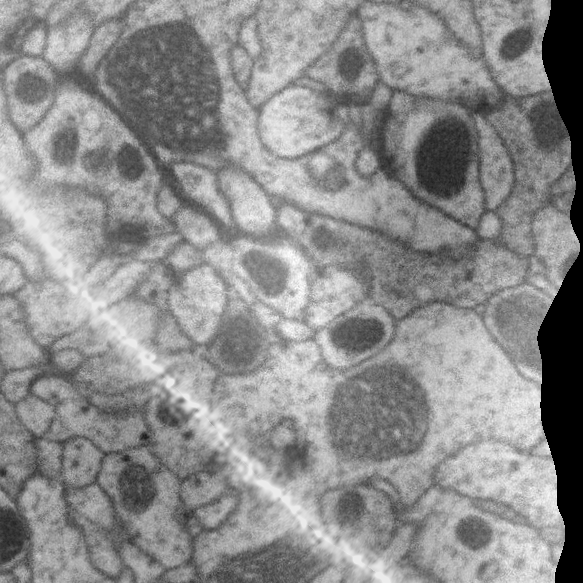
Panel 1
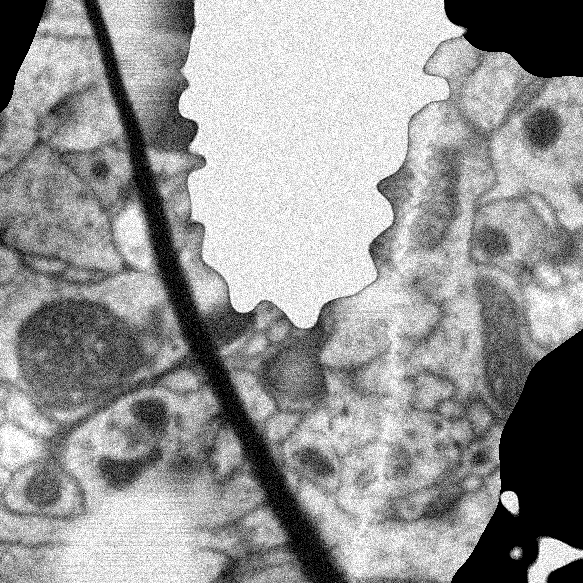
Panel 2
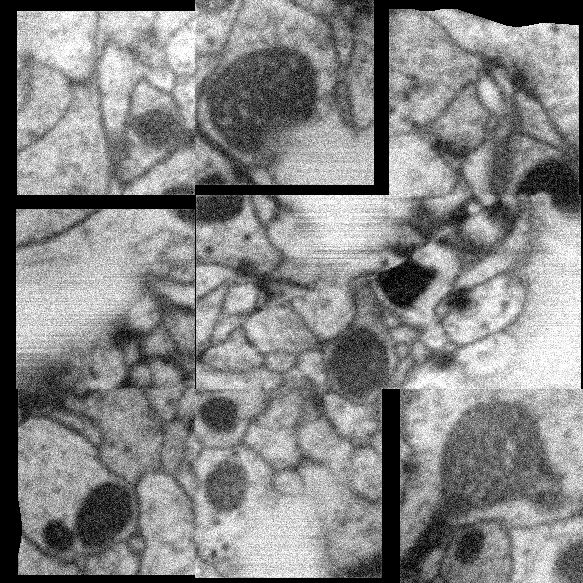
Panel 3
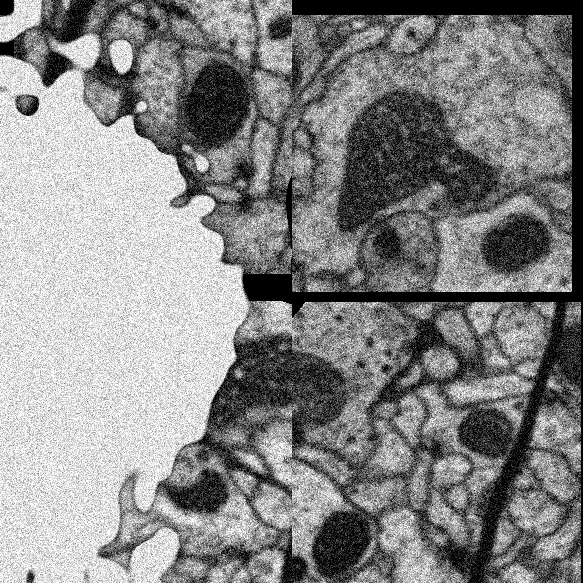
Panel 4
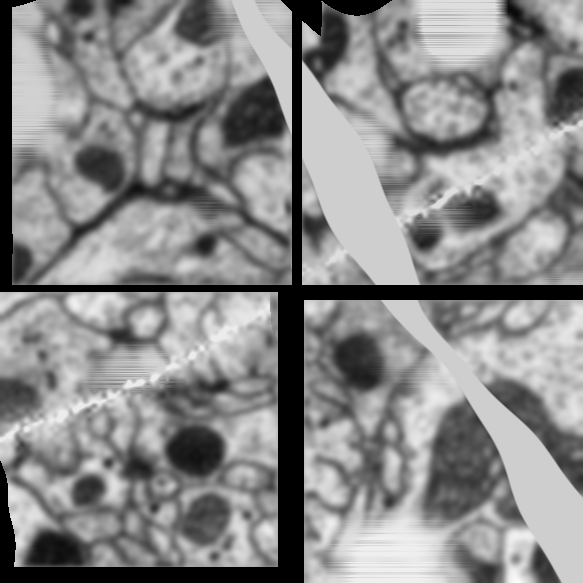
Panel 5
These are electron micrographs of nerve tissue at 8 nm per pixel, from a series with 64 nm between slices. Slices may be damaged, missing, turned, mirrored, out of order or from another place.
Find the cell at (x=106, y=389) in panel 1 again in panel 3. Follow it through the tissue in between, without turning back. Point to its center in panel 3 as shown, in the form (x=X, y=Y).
(x=237, y=353)

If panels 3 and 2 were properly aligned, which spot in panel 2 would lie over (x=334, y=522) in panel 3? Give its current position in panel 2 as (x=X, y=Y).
(x=449, y=356)

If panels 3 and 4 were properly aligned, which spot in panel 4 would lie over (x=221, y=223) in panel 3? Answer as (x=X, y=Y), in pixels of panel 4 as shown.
(x=208, y=510)

